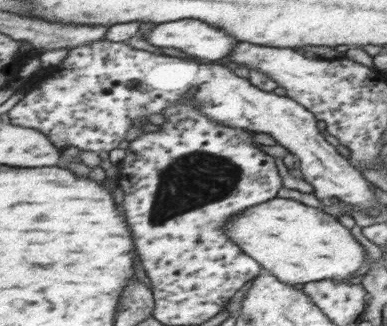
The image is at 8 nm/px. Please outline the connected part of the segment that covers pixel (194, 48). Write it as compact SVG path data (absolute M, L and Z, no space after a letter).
M203 20L161 23L145 37L157 47L178 48L186 54L209 61L227 58L236 45L241 44L225 30L215 28Z

